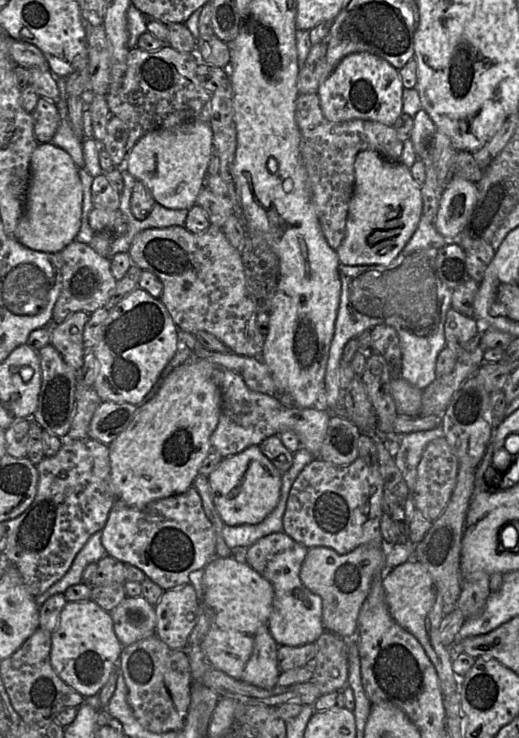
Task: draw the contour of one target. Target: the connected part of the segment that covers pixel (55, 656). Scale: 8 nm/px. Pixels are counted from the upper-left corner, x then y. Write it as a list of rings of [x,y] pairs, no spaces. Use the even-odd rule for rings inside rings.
[[[91,599],[86,601],[66,602],[62,609],[58,624],[51,632],[50,663],[56,674],[82,696],[97,695],[107,682],[111,673],[119,663],[123,646],[119,642],[110,614]]]

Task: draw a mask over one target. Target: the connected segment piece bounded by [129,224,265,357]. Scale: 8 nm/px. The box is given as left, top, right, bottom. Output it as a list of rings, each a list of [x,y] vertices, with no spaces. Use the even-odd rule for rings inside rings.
[[[212,224],[200,234],[191,233],[185,226],[145,229],[133,239],[129,255],[132,264],[151,271],[162,282],[163,292],[159,299],[179,330],[192,334],[206,331],[235,354],[245,357],[261,356],[265,336],[257,328],[257,312],[247,293],[241,254],[230,244],[222,229]]]

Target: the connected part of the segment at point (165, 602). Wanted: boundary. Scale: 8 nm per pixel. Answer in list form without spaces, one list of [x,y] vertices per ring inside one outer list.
[[[191,583],[163,592],[154,606],[156,635],[168,647],[185,650],[198,620],[199,601]]]

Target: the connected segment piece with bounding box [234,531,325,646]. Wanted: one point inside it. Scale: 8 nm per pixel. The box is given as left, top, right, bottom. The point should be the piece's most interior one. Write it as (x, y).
(296, 618)

